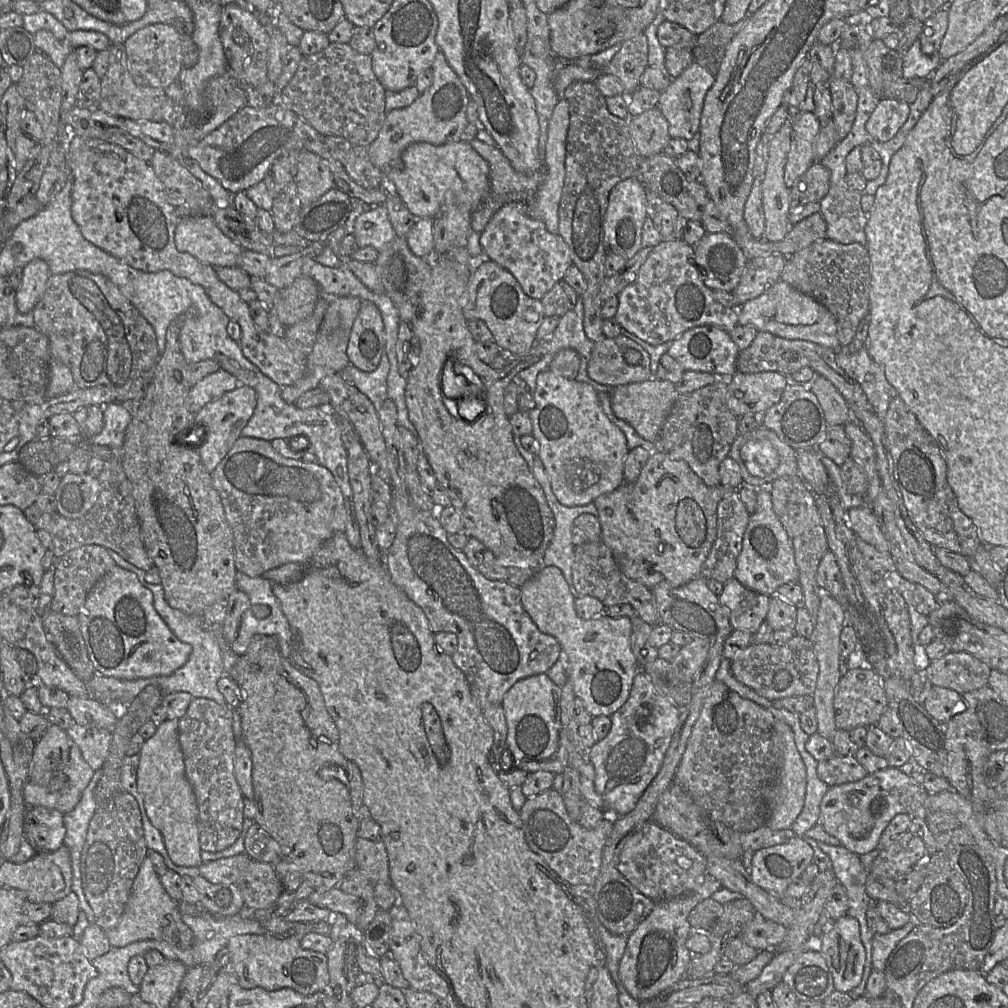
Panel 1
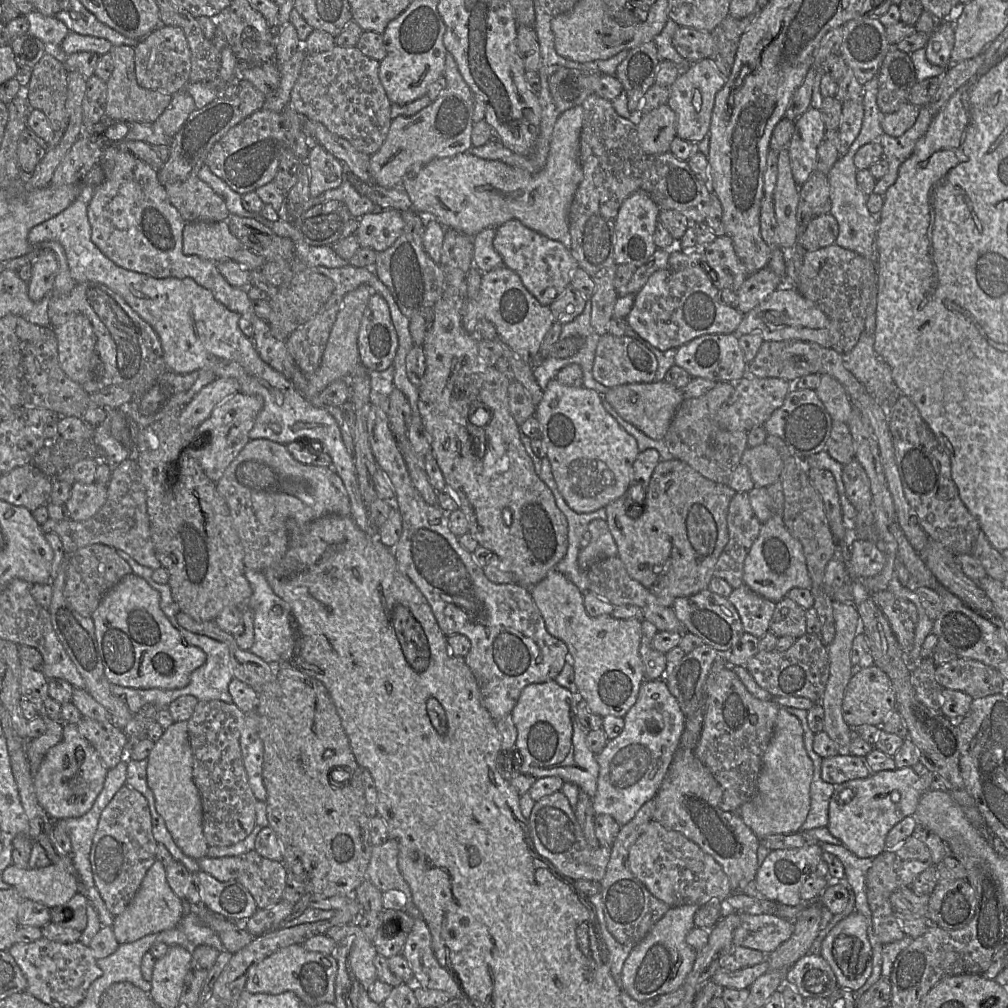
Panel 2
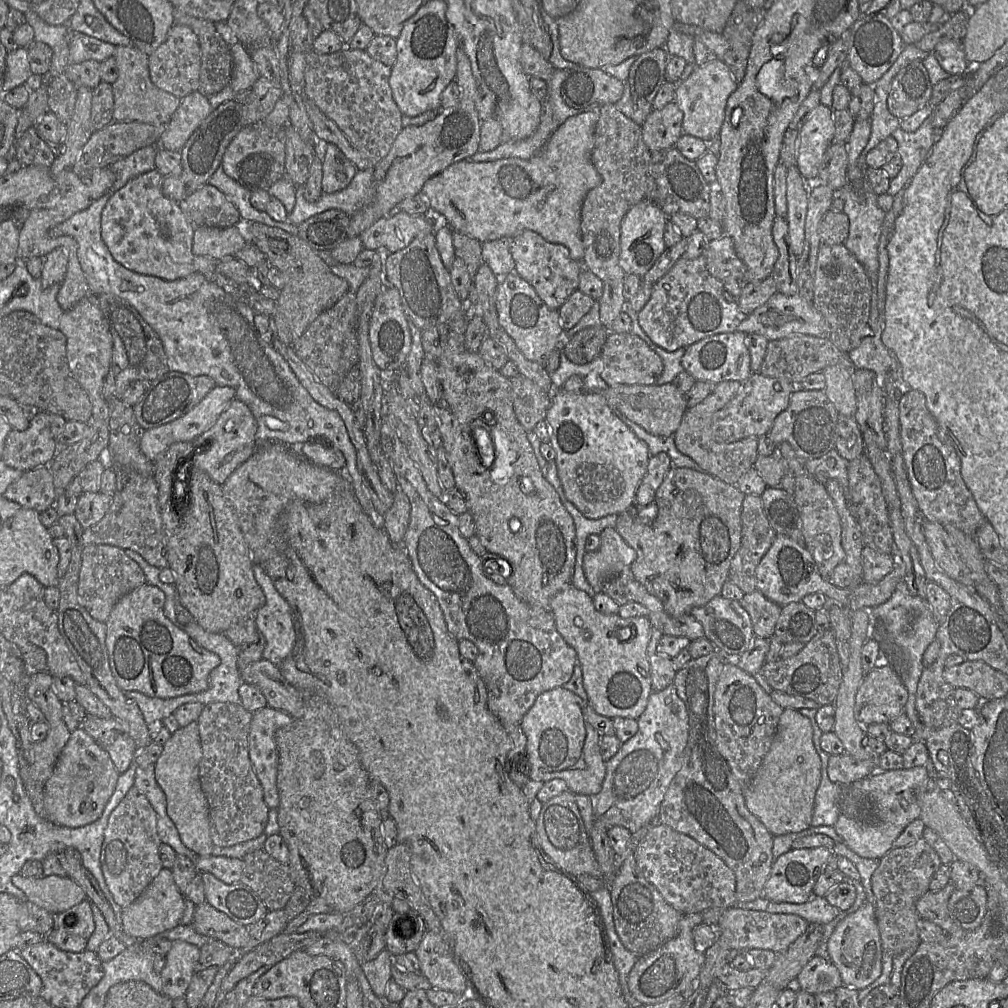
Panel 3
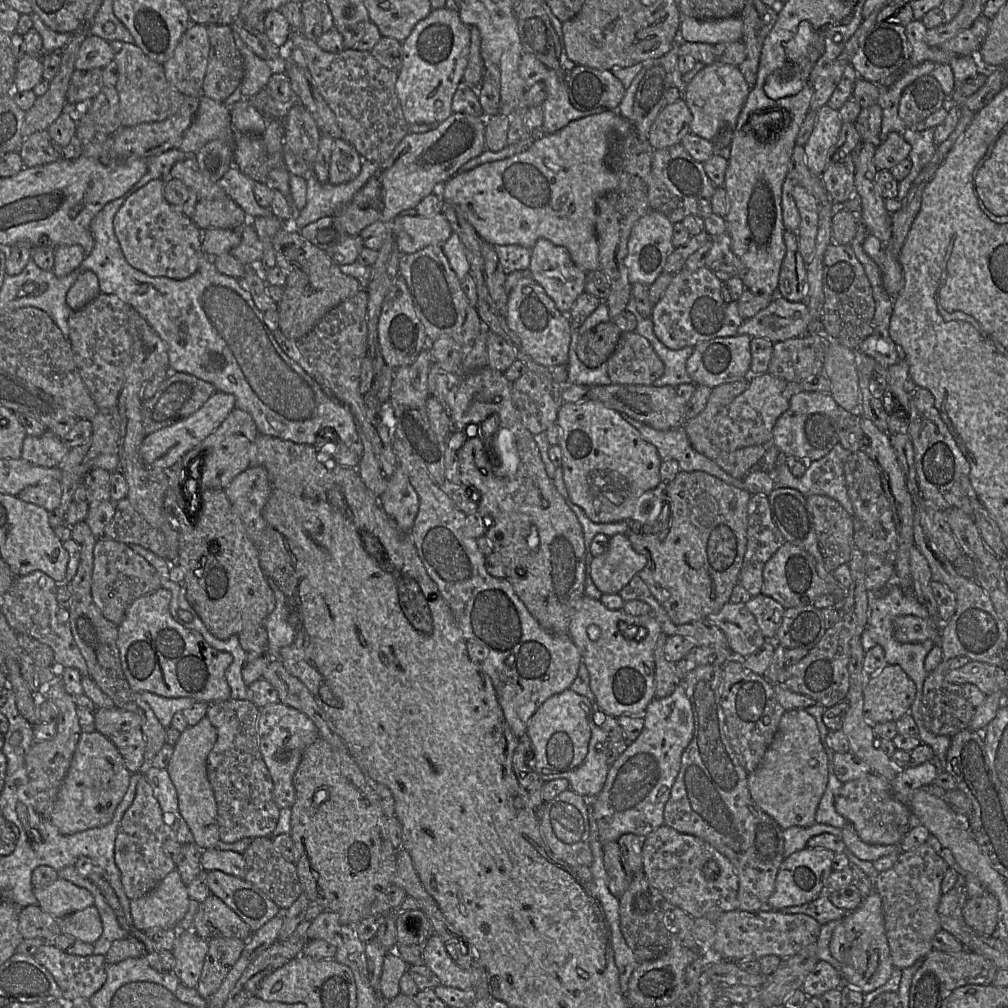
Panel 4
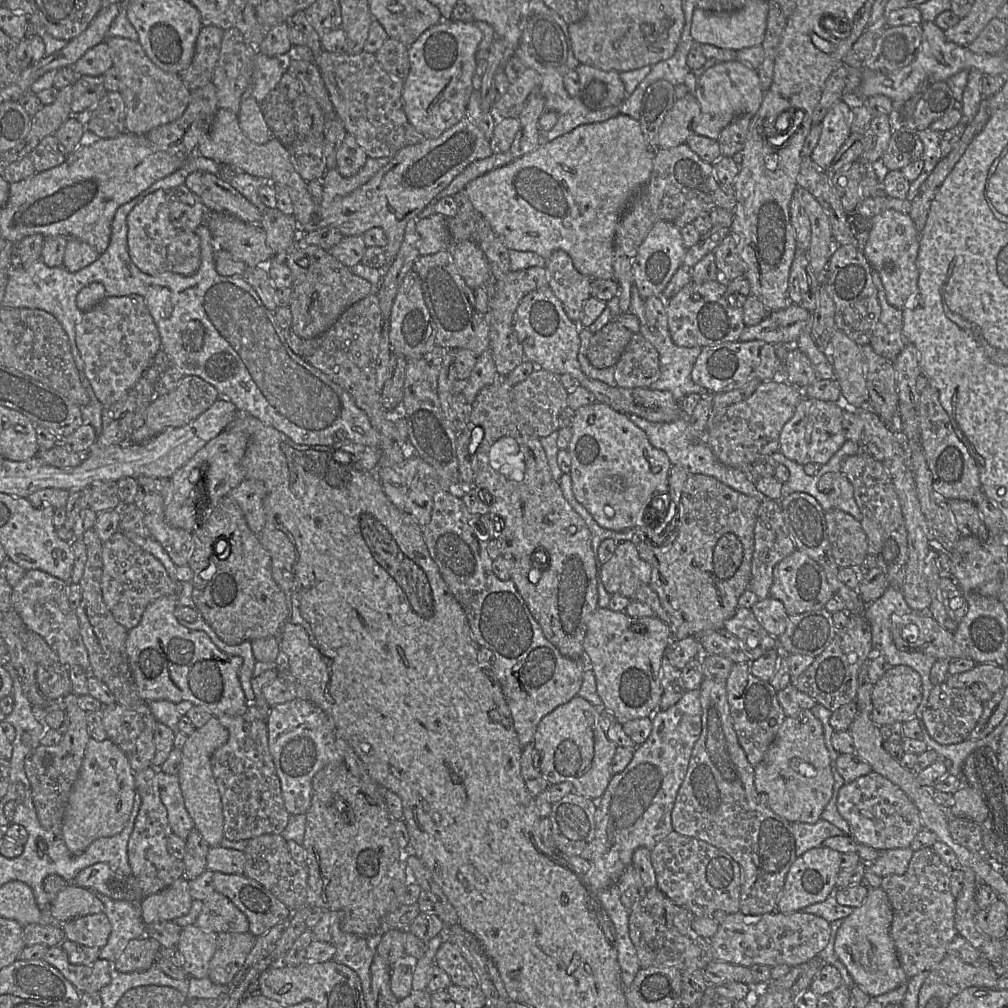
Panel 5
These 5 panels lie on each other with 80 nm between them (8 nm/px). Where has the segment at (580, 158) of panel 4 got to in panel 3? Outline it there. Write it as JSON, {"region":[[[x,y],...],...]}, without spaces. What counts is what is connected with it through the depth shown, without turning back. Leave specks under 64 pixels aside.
{"region":[[[592,109],[590,111],[586,110],[577,115],[569,117],[561,125],[558,126],[556,131],[553,133],[553,135],[550,137],[550,139],[541,149],[541,151],[530,159],[525,160],[520,158],[506,158],[490,162],[473,162],[469,159],[464,159],[450,165],[442,172],[434,175],[429,180],[427,180],[422,187],[421,193],[426,195],[430,202],[429,211],[435,211],[444,216],[448,224],[447,226],[450,227],[452,230],[458,231],[472,238],[475,238],[479,240],[481,243],[486,241],[498,240],[501,238],[511,239],[512,237],[524,230],[531,230],[537,232],[549,242],[562,244],[566,246],[570,252],[571,257],[582,265],[584,257],[584,247],[582,243],[580,230],[581,208],[587,193],[593,188],[599,186],[602,182],[601,175],[598,173],[591,161],[591,152],[594,146],[594,132],[598,119],[598,109]]]}

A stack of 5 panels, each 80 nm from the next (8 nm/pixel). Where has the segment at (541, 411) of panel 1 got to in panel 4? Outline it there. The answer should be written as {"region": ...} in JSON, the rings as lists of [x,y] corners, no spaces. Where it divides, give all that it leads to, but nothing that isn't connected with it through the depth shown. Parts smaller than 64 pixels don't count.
{"region":[[[588,398],[579,403],[564,402],[558,411],[556,425],[560,429],[558,446],[562,451],[561,467],[563,471],[563,480],[570,500],[579,506],[585,512],[587,517],[595,523],[613,523],[621,521],[636,521],[639,523],[645,523],[641,520],[633,520],[633,515],[635,513],[638,502],[639,504],[644,505],[645,501],[648,503],[649,498],[653,498],[653,496],[658,498],[662,495],[662,485],[660,485],[660,465],[663,460],[659,456],[656,447],[647,442],[642,437],[640,432],[622,417],[620,412],[607,407],[604,403],[598,400],[591,398]]]}

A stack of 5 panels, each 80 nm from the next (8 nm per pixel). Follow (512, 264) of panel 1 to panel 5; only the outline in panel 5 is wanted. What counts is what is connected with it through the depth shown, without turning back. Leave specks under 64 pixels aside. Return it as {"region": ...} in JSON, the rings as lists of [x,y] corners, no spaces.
{"region":[[[562,250],[554,251],[543,267],[548,287],[562,302],[569,319],[578,323],[583,304],[591,297],[591,279],[578,272],[569,255]]]}

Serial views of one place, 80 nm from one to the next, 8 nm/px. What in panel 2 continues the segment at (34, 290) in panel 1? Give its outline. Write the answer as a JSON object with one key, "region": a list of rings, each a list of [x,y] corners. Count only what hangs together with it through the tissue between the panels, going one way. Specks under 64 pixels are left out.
{"region":[[[39,250],[39,256],[33,261],[31,267],[32,275],[27,282],[28,296],[33,302],[38,302],[51,293],[59,265],[54,252]]]}

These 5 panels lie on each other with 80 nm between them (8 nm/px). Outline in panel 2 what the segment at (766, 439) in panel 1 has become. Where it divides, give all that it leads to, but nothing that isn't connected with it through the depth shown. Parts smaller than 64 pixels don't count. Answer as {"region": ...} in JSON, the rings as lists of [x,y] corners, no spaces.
{"region":[[[767,443],[748,447],[740,463],[746,466],[755,487],[766,488],[779,481],[784,469],[784,459],[777,449]]]}

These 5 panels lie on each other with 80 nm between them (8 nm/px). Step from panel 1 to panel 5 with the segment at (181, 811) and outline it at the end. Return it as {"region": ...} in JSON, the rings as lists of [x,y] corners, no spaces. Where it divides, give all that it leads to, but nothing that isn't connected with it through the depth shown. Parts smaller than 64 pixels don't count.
{"region":[[[212,717],[204,726],[190,734],[181,749],[181,763],[178,772],[180,788],[185,808],[194,822],[194,827],[201,833],[210,847],[220,846],[224,838],[224,818],[221,796],[213,776],[211,757],[228,739],[228,731],[217,717]]]}

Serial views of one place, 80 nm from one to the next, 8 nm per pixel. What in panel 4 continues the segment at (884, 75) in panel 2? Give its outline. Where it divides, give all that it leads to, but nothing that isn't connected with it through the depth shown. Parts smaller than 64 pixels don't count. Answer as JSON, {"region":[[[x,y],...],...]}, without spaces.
{"region":[[[930,75],[920,76],[900,93],[898,115],[907,127],[913,126],[945,107],[947,95]]]}

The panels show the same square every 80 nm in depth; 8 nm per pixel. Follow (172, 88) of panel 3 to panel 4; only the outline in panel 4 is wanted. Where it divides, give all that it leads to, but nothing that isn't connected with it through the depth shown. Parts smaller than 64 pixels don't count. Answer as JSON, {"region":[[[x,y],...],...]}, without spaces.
{"region":[[[206,25],[189,26],[173,56],[161,64],[169,83],[185,96],[201,95],[209,51]]]}

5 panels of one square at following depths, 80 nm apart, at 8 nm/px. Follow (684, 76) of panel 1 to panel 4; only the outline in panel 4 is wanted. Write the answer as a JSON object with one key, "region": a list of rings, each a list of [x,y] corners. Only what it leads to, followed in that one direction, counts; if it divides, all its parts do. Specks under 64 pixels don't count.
{"region":[[[714,62],[710,65],[706,65],[694,76],[693,79],[687,83],[686,90],[682,96],[693,117],[690,126],[690,133],[709,141],[716,141],[718,134],[720,134],[723,129],[727,127],[735,128],[737,118],[750,89],[751,87],[746,82],[738,66],[725,64],[722,62]]]}

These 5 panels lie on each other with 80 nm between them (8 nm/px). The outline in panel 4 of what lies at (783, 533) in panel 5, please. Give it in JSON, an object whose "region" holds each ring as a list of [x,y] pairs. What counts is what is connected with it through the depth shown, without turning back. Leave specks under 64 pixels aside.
{"region":[[[751,495],[748,503],[747,548],[738,584],[752,596],[761,594],[766,562],[786,542],[775,524],[766,495]]]}

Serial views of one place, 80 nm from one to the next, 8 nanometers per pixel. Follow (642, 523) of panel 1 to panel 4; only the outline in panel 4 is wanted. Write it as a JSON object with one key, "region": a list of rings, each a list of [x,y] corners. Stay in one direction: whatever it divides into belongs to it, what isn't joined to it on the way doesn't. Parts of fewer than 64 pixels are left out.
{"region":[[[679,471],[671,482],[666,485],[662,485],[662,495],[654,501],[654,503],[659,506],[660,513],[663,505],[667,506],[667,512],[671,514],[669,528],[659,534],[645,534],[634,531],[629,531],[627,533],[627,538],[631,542],[633,549],[647,558],[646,566],[637,575],[644,581],[653,596],[666,610],[668,616],[675,624],[679,625],[693,621],[707,620],[709,615],[717,613],[726,603],[730,602],[732,590],[739,582],[739,574],[747,548],[748,503],[750,497],[751,494],[746,489],[740,489],[732,486],[715,476],[708,474],[707,472]]]}

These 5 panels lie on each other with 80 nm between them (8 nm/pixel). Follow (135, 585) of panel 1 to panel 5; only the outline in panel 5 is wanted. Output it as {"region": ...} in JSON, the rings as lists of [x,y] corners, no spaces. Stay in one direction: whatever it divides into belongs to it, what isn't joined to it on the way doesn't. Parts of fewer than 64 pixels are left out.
{"region":[[[176,595],[160,597],[145,609],[138,625],[128,631],[126,651],[137,693],[145,701],[190,701],[194,706],[203,707],[213,716],[242,713],[249,704],[239,680],[243,659],[222,652],[205,632],[181,625],[174,614],[176,607]]]}

